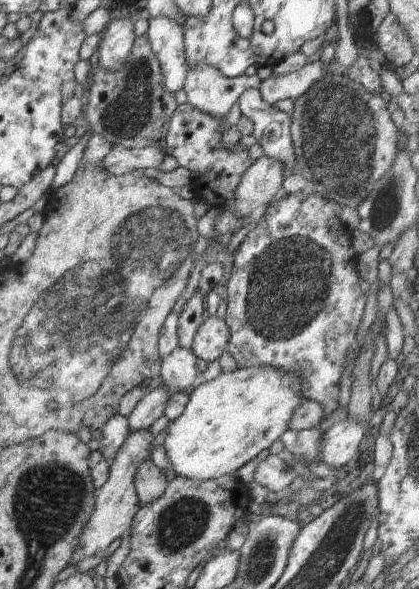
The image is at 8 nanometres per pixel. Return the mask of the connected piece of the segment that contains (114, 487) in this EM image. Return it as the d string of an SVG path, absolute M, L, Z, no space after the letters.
M150 430L130 431L122 447L118 449L114 459L109 464L109 474L106 483L95 490L95 508L89 522L81 533L78 547L74 550L72 565L78 567L78 572L87 573L104 561L116 546L122 535L131 529L136 513L141 508L135 490L134 478L138 466L151 459L154 434Z

